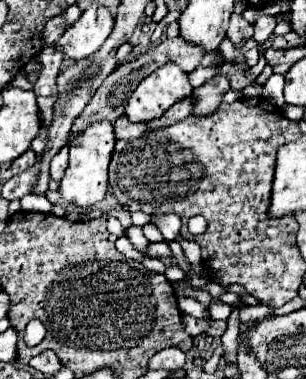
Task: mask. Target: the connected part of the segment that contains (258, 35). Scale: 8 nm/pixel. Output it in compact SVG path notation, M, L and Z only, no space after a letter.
M259 16L259 20L253 24L255 26L255 40L259 44L263 44L265 40L269 40L269 36L273 34L275 26L277 26L277 18L275 16Z

